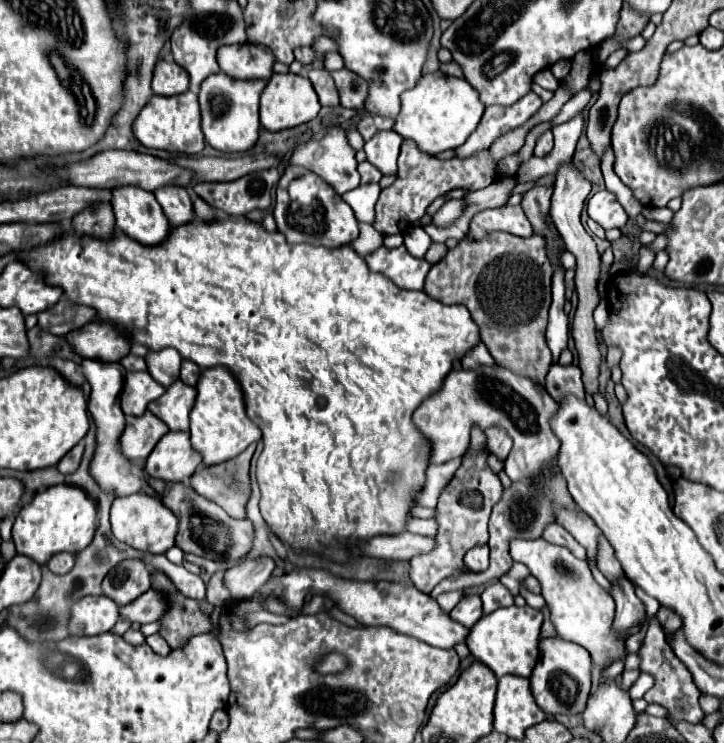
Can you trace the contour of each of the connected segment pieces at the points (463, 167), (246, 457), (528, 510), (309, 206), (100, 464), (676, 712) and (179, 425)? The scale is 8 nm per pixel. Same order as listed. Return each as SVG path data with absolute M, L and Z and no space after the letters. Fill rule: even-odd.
M404 140L404 144L402 144L400 158L398 158L398 172L396 172L398 180L392 186L382 190L378 204L376 204L376 220L374 220L376 230L378 230L378 226L396 228L398 216L402 222L418 222L426 214L426 208L446 192L450 192L454 188L480 190L496 180L496 162L490 158L488 152L480 152L480 154L474 154L464 160L460 160L460 158L438 160L436 156L426 154L426 152L418 150L416 146L418 144L414 144L412 140Z
M256 444L246 448L246 452L242 452L234 460L198 468L190 478L192 488L200 496L216 502L232 518L244 518L244 506L250 496L248 470L254 450Z
M554 466L554 472L552 472L552 476L548 480L542 480L542 482L526 482L526 480L522 480L522 482L514 482L510 488L506 488L502 498L500 498L500 502L492 508L492 516L490 516L490 540L488 540L488 546L490 546L490 568L480 572L480 574L464 574L460 578L442 580L430 592L430 598L436 598L442 592L464 590L464 588L470 588L470 586L476 586L476 584L484 584L484 582L490 582L490 580L498 580L500 576L504 576L510 570L510 566L512 566L512 558L508 554L508 542L512 538L540 538L544 526L554 522L554 512L550 508L552 502L560 502L564 506L572 506L574 504L572 496L566 490L566 482L564 482L558 466Z
M288 166L278 182L276 188L276 202L274 202L274 218L278 230L286 236L290 244L306 242L312 246L324 248L338 248L350 244L358 238L358 220L352 208L326 184L318 174L310 172L302 166Z
M84 360L82 362L82 372L86 380L92 386L90 400L88 400L88 412L94 420L96 426L96 450L90 462L90 474L94 476L96 484L104 490L110 492L112 496L130 496L136 492L144 494L156 494L146 480L144 468L126 456L122 456L120 450L120 436L124 432L124 414L118 404L118 394L122 390L122 366L118 362L108 364L108 362L98 362L98 360Z
M654 618L650 620L646 638L644 638L638 654L640 654L640 670L654 676L654 686L644 694L644 700L666 706L668 716L674 718L674 720L688 720L692 724L698 724L702 720L702 716L704 716L702 710L700 710L700 704L698 704L700 690L696 688L690 670L674 656L672 648L668 646L668 642L666 642L666 638L662 634L662 626L658 624L658 620L654 620Z
M176 380L158 400L148 404L148 410L166 422L170 430L188 430L188 414L192 410L194 398L196 388Z

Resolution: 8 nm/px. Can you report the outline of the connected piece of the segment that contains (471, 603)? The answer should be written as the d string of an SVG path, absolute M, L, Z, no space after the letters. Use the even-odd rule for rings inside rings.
M464 596L454 610L450 612L450 618L460 622L462 626L474 626L482 618L482 602L480 596Z

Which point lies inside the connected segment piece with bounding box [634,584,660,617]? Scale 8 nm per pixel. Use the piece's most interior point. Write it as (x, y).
(652, 606)

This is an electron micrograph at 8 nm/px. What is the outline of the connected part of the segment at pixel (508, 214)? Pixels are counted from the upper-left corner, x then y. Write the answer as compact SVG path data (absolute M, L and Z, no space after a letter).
M506 206L506 208L478 212L478 216L474 216L470 222L468 234L474 238L482 238L496 230L508 232L514 236L522 236L522 238L534 234L532 224L528 222L528 218L520 206Z

